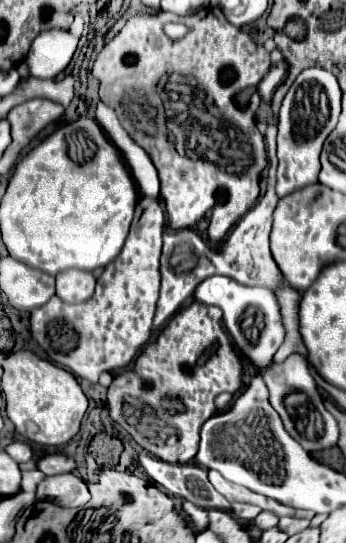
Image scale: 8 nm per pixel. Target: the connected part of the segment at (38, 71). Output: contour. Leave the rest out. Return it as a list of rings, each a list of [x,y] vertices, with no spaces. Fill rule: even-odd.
[[[70,29],[42,31],[32,42],[26,57],[30,77],[54,79],[60,75],[72,61],[78,41],[80,37],[70,33]]]

